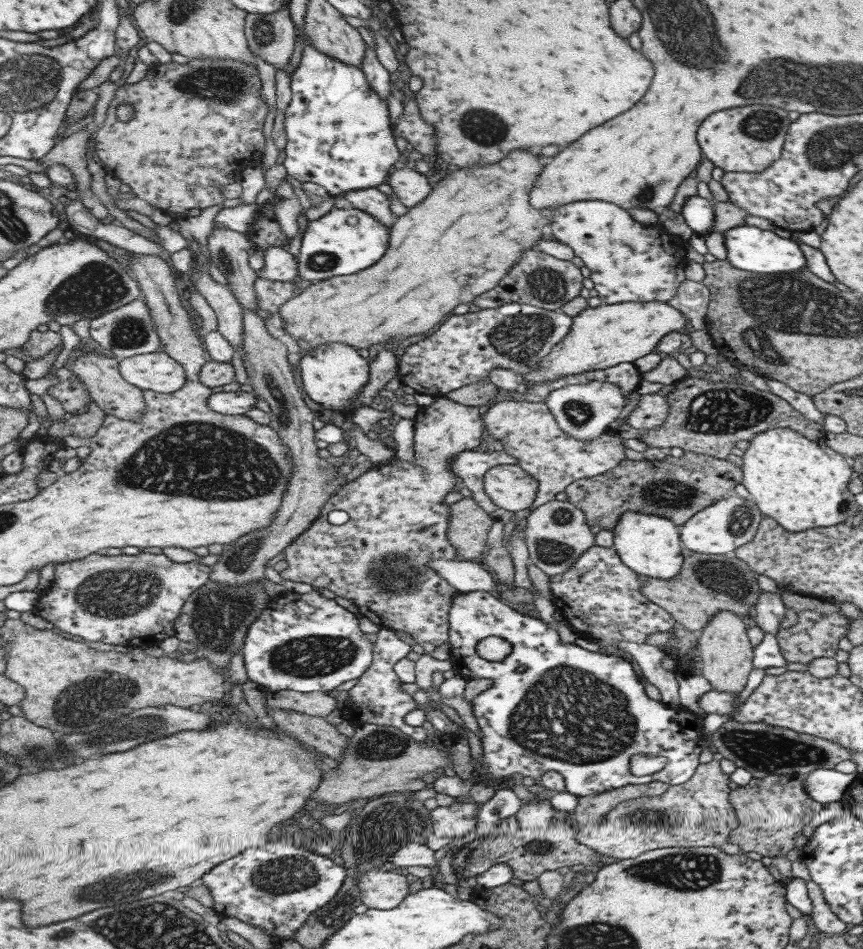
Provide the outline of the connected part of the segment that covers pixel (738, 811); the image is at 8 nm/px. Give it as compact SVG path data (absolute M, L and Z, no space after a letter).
M767 775L763 778L752 778L747 785L731 790L729 803L731 803L737 822L736 827L728 832L728 842L736 844L740 852L758 858L785 856L785 853L794 847L795 834L800 832L801 827L810 821L811 816L823 807L803 791L804 778L803 775Z

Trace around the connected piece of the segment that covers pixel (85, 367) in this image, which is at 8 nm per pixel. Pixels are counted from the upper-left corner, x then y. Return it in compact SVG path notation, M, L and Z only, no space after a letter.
M91 351L83 352L81 358L70 361L67 365L73 373L81 377L85 389L91 392L91 398L101 406L106 414L115 414L115 416L125 420L138 421L143 416L147 406L144 391L123 378L120 361L118 357L109 358Z

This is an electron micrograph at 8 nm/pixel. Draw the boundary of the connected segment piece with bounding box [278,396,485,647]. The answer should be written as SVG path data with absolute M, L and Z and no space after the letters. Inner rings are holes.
M437 396L433 398L428 406L418 407L418 411L414 416L413 426L413 452L414 462L407 463L407 461L401 461L394 456L390 462L385 464L375 464L371 466L363 474L359 475L357 479L345 483L337 494L333 495L329 501L326 502L326 506L322 508L321 514L318 520L311 526L309 530L306 530L301 536L295 539L293 544L287 548L287 561L289 566L287 570L279 572L279 576L284 580L292 580L293 582L306 582L314 587L314 589L322 591L323 589L329 589L335 595L351 600L353 604L358 608L358 612L365 618L368 618L376 624L379 628L401 630L406 632L416 641L417 645L421 645L422 642L430 642L435 647L437 645L448 644L448 610L451 606L451 599L457 594L461 593L455 590L450 584L447 584L445 580L435 574L426 564L431 559L443 559L443 560L455 560L458 559L450 542L446 539L446 530L449 526L448 506L443 505L442 500L447 492L451 492L452 486L459 481L456 476L450 471L450 460L454 454L461 451L472 451L475 446L481 442L481 434L483 434L484 425L481 419L482 409L474 406L465 406L450 400L445 396ZM333 510L343 510L349 515L349 520L341 526L335 526L327 520L327 514L333 512Z

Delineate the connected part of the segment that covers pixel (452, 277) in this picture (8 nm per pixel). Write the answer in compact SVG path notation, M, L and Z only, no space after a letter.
M513 150L494 163L458 167L449 174L444 173L441 178L432 179L430 193L405 214L395 218L390 227L386 255L367 268L367 272L335 276L309 284L281 307L286 329L297 342L295 349L305 355L319 344L329 342L345 342L353 348L369 348L373 344L383 344L389 338L393 338L389 341L399 342L439 325L451 310L467 306L479 294L493 289L519 261L523 251L535 249L535 243L543 234L541 228L550 223L543 210L533 210L527 202L527 194L541 168L543 164L539 164L537 154L529 150Z

